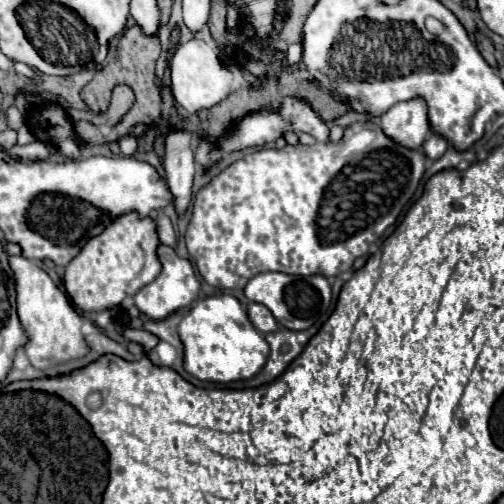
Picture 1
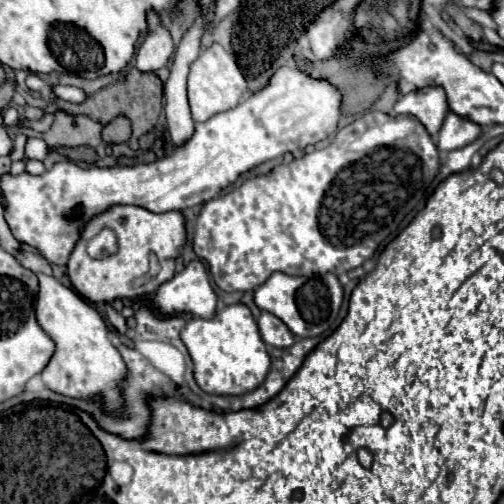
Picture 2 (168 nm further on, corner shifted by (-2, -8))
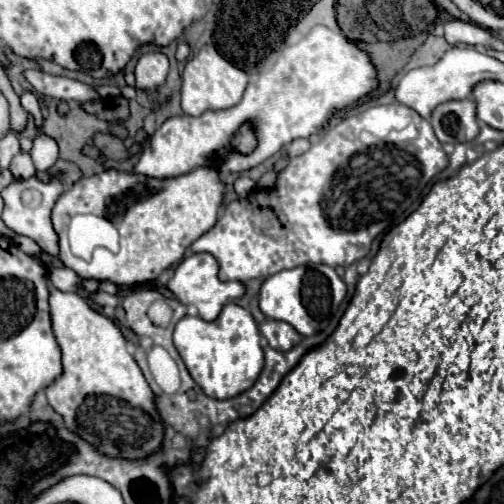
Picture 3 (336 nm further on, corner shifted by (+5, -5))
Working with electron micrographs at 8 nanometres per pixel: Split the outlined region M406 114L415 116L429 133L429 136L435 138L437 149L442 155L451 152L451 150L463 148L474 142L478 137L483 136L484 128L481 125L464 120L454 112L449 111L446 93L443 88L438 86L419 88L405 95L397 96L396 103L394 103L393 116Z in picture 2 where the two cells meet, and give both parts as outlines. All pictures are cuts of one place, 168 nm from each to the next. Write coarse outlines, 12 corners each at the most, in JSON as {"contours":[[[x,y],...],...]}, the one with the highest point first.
{"contours":[[[432,86],[397,96],[393,116],[415,116],[435,138],[448,112]],[[454,112],[436,134],[442,155],[483,136],[484,128]]]}

